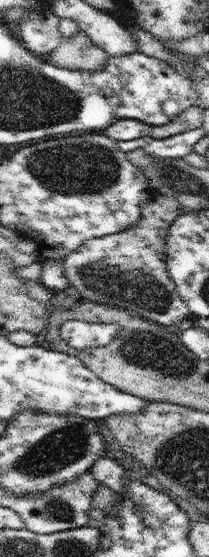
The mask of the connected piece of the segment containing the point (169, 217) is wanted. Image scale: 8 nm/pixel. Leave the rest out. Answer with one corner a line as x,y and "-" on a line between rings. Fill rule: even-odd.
150,188
148,198
141,206
139,222
122,232
88,239
65,256
62,262
65,275
79,299
127,309
138,317
164,326
177,326
190,318
191,312
180,298
166,262
166,237
178,215
179,204
175,198

